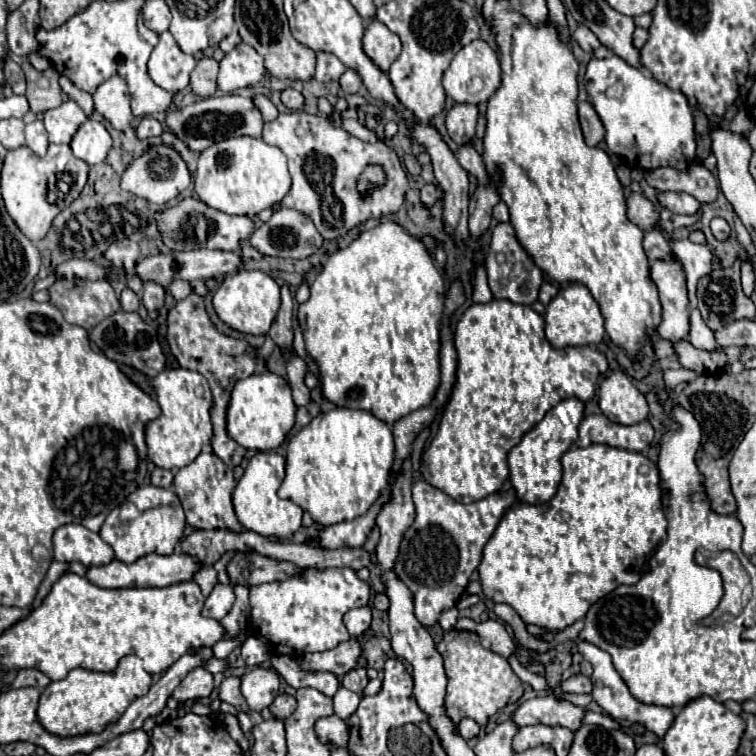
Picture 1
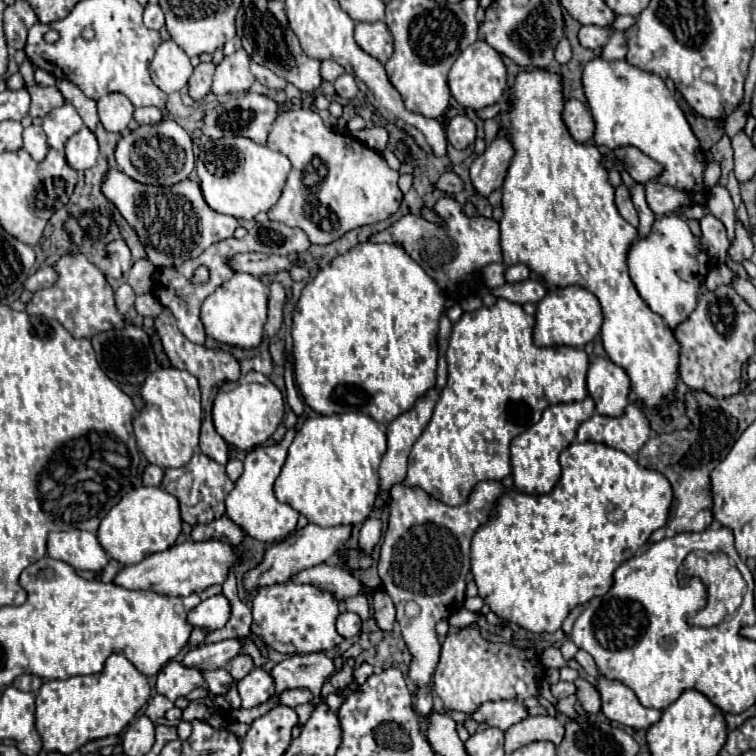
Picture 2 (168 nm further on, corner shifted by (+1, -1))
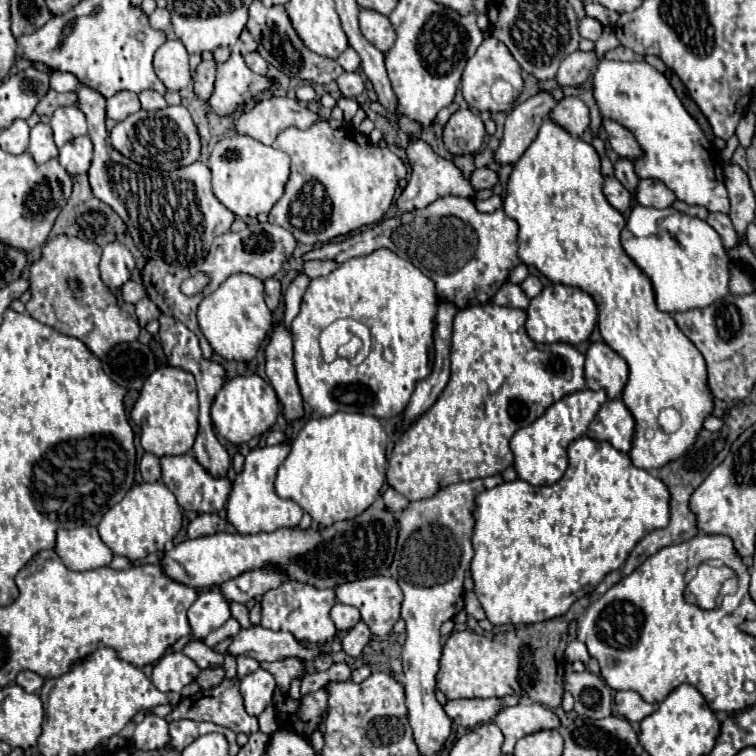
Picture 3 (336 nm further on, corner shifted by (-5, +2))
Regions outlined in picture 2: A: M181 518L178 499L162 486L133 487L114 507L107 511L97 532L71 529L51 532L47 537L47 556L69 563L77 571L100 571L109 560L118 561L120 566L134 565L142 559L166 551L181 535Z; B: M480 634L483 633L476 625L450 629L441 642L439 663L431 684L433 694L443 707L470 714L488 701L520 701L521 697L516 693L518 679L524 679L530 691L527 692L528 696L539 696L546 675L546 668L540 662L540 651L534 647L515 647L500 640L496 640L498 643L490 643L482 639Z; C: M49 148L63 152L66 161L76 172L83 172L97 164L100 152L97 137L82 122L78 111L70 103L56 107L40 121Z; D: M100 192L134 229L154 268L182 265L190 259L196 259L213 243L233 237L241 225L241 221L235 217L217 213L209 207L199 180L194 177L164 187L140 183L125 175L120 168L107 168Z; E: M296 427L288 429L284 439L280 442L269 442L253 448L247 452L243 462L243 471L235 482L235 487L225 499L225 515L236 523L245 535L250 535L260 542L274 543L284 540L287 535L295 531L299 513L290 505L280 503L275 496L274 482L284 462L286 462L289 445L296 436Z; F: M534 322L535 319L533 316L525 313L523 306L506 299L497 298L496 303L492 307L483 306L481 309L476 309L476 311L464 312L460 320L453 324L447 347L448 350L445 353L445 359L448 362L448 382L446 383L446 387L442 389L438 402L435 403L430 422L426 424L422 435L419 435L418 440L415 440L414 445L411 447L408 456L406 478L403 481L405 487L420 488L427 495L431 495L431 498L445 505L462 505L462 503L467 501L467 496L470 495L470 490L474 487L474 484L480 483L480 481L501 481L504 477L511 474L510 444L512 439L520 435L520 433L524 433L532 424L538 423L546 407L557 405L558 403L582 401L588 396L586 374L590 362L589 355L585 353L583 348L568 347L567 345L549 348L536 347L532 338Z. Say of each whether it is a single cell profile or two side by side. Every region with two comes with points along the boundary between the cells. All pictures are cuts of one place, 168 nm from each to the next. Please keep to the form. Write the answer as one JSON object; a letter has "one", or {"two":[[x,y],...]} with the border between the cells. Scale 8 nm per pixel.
{"A":{"two":[[95,532],[97,541],[109,559]]},"B":"one","C":{"two":[[85,126],[65,143],[62,148],[63,151]]},"D":"one","E":"one","F":"one"}

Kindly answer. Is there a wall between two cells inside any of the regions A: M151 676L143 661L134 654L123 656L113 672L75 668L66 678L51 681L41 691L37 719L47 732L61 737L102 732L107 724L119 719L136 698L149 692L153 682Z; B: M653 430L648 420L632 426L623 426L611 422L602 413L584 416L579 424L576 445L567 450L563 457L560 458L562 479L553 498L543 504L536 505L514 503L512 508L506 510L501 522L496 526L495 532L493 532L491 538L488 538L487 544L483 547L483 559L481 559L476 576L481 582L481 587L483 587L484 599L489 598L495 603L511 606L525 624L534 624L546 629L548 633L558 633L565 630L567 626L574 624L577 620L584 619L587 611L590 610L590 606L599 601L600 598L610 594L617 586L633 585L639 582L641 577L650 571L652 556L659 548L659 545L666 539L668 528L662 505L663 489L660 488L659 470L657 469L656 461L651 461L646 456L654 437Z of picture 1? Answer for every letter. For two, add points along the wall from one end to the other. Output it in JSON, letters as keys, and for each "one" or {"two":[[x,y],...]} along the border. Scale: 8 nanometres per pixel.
{"A":"one","B":{"two":[[575,445],[584,447],[591,443],[604,443],[631,451],[645,452]]}}

